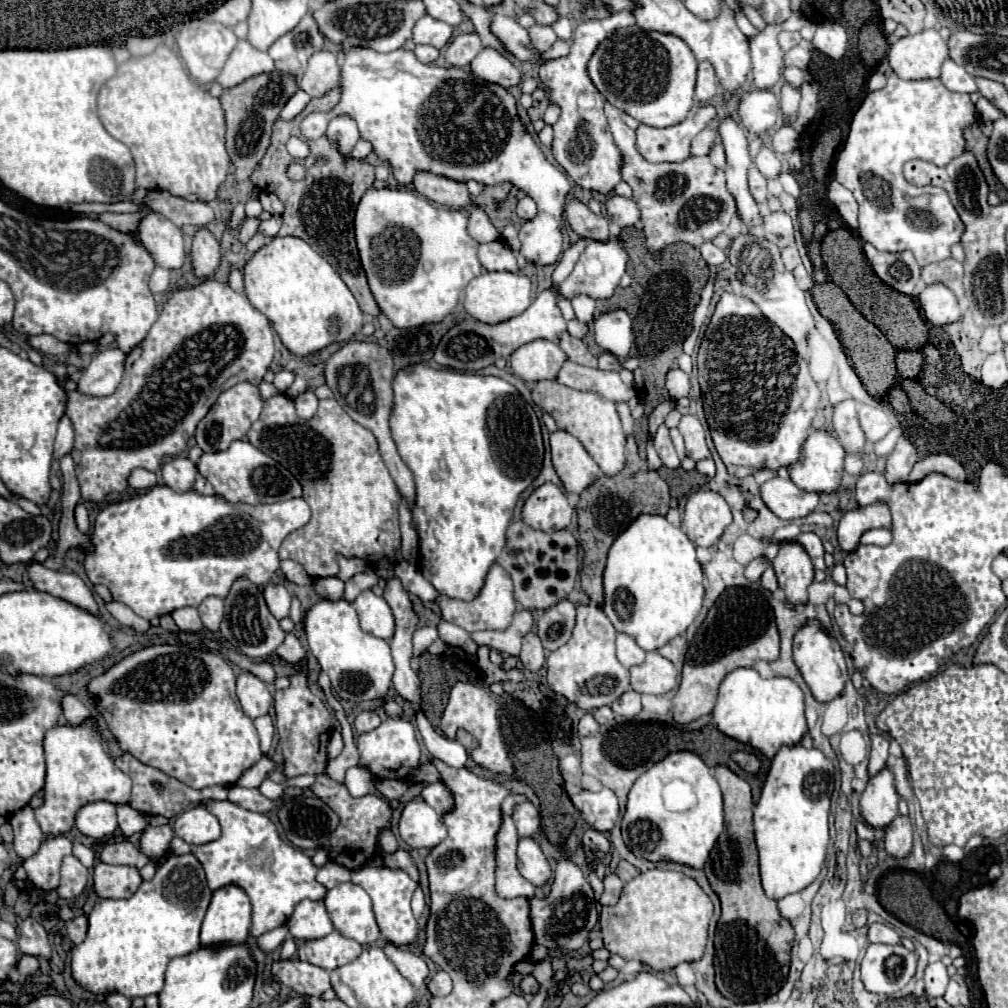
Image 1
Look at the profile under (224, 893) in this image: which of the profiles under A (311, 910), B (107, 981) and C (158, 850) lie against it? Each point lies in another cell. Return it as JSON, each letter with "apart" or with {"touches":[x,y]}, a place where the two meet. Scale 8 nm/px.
{"A":"apart","B":{"touches":[200,928]},"C":"apart"}

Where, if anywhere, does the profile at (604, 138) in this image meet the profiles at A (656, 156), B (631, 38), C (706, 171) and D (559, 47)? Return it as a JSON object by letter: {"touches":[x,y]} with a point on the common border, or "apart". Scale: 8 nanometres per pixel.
{"A":"apart","B":{"touches":[591,57]},"C":{"touches":[614,140]},"D":{"touches":[562,56]}}

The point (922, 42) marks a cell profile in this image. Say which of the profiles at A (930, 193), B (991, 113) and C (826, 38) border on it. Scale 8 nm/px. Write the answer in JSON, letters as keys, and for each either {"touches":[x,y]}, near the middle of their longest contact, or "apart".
{"A":{"touches":[913,79]},"B":"apart","C":"apart"}

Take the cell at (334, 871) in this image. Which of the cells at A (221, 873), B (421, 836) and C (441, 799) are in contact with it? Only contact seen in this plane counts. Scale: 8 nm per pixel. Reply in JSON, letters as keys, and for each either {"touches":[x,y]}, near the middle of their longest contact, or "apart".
{"A":{"touches":[319,882]},"B":"apart","C":"apart"}

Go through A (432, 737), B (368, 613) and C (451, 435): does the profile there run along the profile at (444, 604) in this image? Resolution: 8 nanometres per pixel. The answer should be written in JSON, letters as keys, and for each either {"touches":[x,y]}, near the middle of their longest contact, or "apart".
{"A":"apart","B":"apart","C":{"touches":[475,595]}}

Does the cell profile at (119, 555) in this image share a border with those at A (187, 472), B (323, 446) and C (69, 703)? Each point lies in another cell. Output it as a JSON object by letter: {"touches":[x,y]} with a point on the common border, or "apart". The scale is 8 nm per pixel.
{"A":{"touches":[175,490]},"B":{"touches":[298,528]},"C":"apart"}

